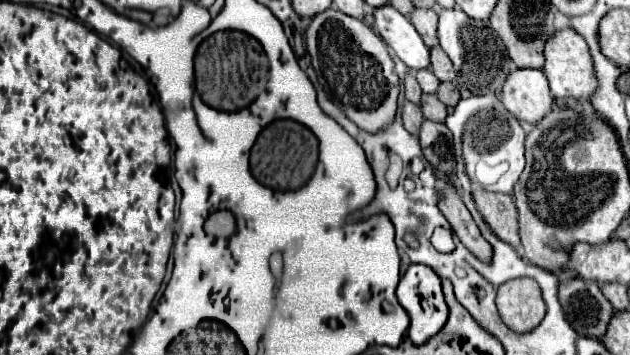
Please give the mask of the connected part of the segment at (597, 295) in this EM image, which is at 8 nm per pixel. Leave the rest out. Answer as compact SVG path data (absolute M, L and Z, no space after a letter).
M571 278L559 282L559 302L567 322L583 336L601 338L613 316L611 302L595 282Z

